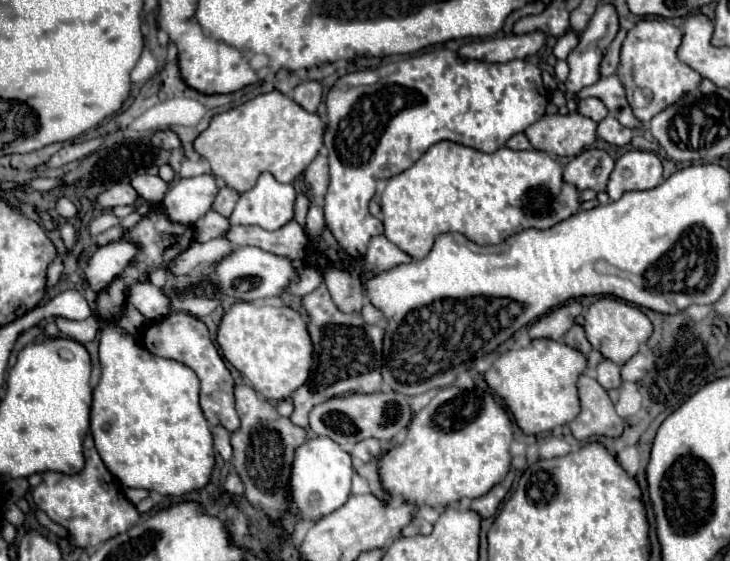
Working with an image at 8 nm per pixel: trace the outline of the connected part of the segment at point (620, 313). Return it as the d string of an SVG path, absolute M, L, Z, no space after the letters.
M609 296L599 298L597 302L589 306L583 328L585 328L587 340L591 342L591 346L615 364L625 364L631 356L635 356L653 332L653 326L649 318L641 312L641 308L627 304L623 300L617 300L617 298L609 298Z

